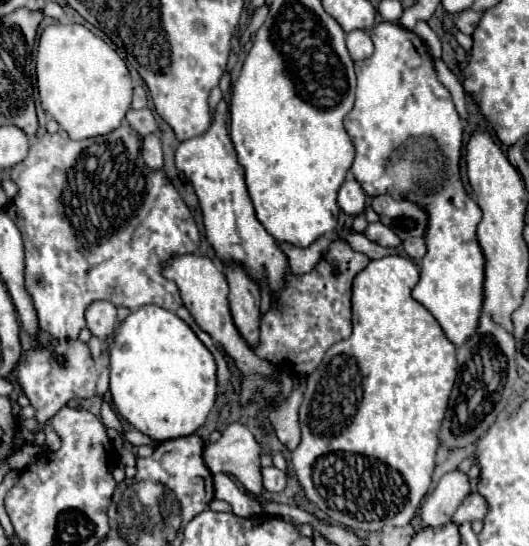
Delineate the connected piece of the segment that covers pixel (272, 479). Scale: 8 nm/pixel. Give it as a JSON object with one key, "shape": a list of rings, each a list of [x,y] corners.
{"shape":[[[275,466],[263,468],[263,488],[269,492],[283,492],[285,484],[287,484],[287,474],[277,470]]]}

